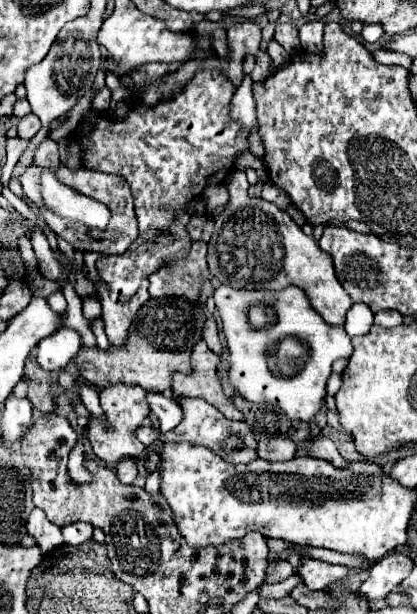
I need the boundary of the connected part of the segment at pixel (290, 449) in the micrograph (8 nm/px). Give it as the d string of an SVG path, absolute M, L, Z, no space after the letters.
M271 438L269 442L259 442L257 454L267 462L277 462L277 460L291 460L295 456L295 450L297 446L291 440Z

